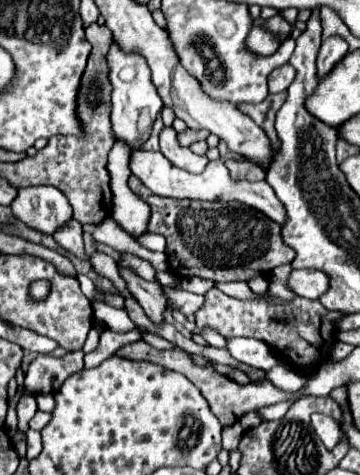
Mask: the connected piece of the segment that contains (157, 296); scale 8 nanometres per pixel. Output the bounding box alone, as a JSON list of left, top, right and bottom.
[118,267,166,323]

